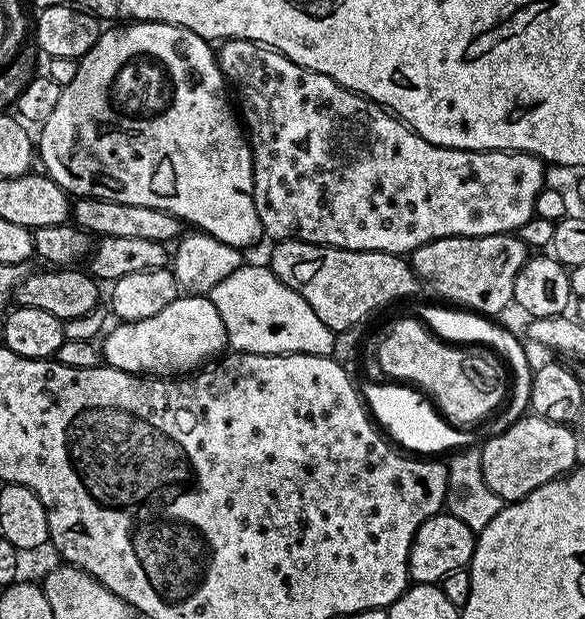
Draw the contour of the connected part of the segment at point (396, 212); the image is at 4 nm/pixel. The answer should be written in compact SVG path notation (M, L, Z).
M223 41L219 45L219 60L221 63L221 74L226 79L228 88L235 98L236 104L241 104L240 112L243 114L243 125L247 130L247 136L253 151L253 198L255 199L255 211L259 215L262 234L273 236L274 242L278 241L312 241L318 245L330 245L336 249L358 249L359 251L375 251L376 253L396 253L398 255L412 254L414 249L423 247L428 241L443 239L444 237L483 237L485 235L499 235L500 233L516 234L523 223L527 223L533 216L533 200L541 194L543 182L541 182L542 162L535 159L530 153L510 153L508 151L454 151L447 147L438 145L429 145L427 139L418 137L413 130L408 128L404 121L400 119L391 119L390 114L382 110L381 106L374 105L368 97L359 97L349 89L342 89L339 83L326 79L321 73L310 73L307 67L294 65L291 59L280 56L275 49L262 47L255 44L254 41Z

